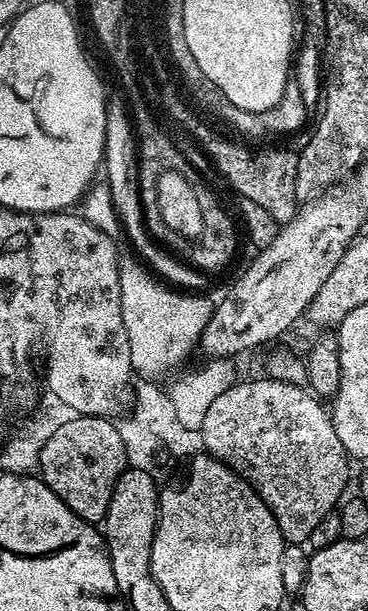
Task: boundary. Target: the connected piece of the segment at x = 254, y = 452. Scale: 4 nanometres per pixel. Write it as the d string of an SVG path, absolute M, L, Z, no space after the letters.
M269 377L261 378L250 379L247 383L235 381L212 402L200 430L204 451L213 459L229 465L236 474L254 486L276 517L276 525L287 544L302 545L309 540L312 529L316 529L316 525L320 525L320 521L324 521L324 517L343 502L347 494L346 482L350 479L351 460L340 437L336 437L329 410L321 407L323 404L319 396L305 386L297 387Z

